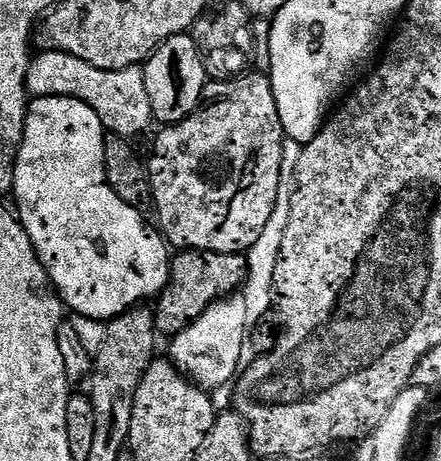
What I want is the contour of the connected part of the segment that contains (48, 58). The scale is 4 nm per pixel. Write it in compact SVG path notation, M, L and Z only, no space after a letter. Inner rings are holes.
M39 51L28 66L26 75L26 91L31 97L63 96L76 98L92 110L96 110L96 118L100 118L107 133L115 136L135 138L146 132L152 125L152 102L148 102L148 86L144 86L144 74L141 67L116 70L100 70L96 66L88 66L84 58L72 58L72 54L63 52Z

